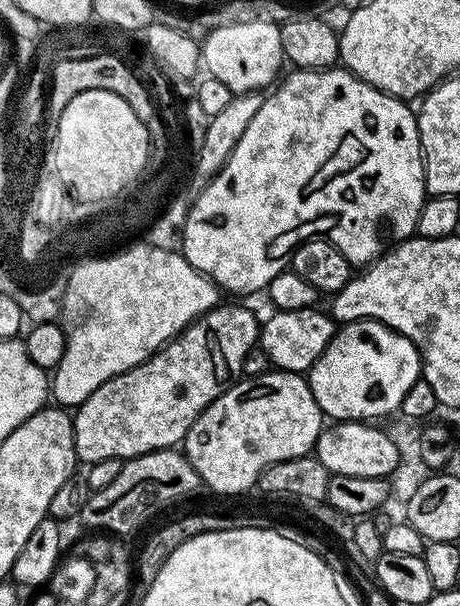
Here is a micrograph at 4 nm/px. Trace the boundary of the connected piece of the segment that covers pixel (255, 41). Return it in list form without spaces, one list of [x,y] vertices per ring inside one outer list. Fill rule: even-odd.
[[[264,19],[233,23],[233,27],[217,27],[217,31],[201,43],[201,65],[210,76],[221,79],[233,95],[263,91],[266,85],[274,86],[280,76],[279,68],[285,65],[279,25]]]

